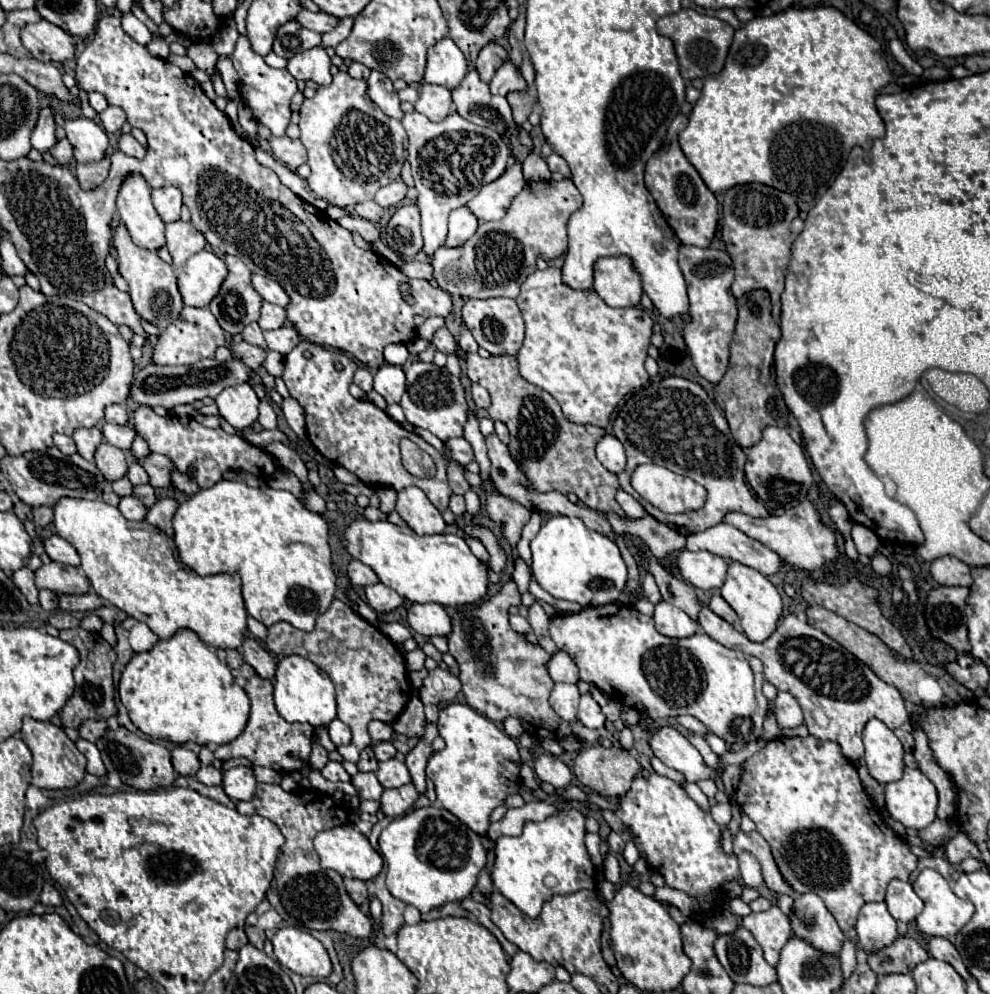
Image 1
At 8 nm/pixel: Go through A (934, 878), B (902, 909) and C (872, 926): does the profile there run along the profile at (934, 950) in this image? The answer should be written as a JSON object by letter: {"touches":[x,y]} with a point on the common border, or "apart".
{"A":{"touches":[938,936]},"B":"apart","C":"apart"}

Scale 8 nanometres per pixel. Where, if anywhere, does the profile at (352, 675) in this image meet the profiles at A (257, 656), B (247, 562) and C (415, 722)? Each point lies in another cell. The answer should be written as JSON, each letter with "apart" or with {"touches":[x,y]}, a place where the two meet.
{"A":{"touches":[268,650]},"B":{"touches":[300,628]},"C":{"touches":[402,710]}}

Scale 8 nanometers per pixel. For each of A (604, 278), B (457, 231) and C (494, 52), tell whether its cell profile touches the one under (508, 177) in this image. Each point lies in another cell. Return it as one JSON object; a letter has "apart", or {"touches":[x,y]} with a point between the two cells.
{"A":"apart","B":{"touches":[473,212]},"C":"apart"}

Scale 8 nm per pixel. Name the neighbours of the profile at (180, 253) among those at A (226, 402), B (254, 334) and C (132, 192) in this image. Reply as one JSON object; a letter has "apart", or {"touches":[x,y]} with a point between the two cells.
{"A":"apart","B":"apart","C":{"touches":[165,234]}}

